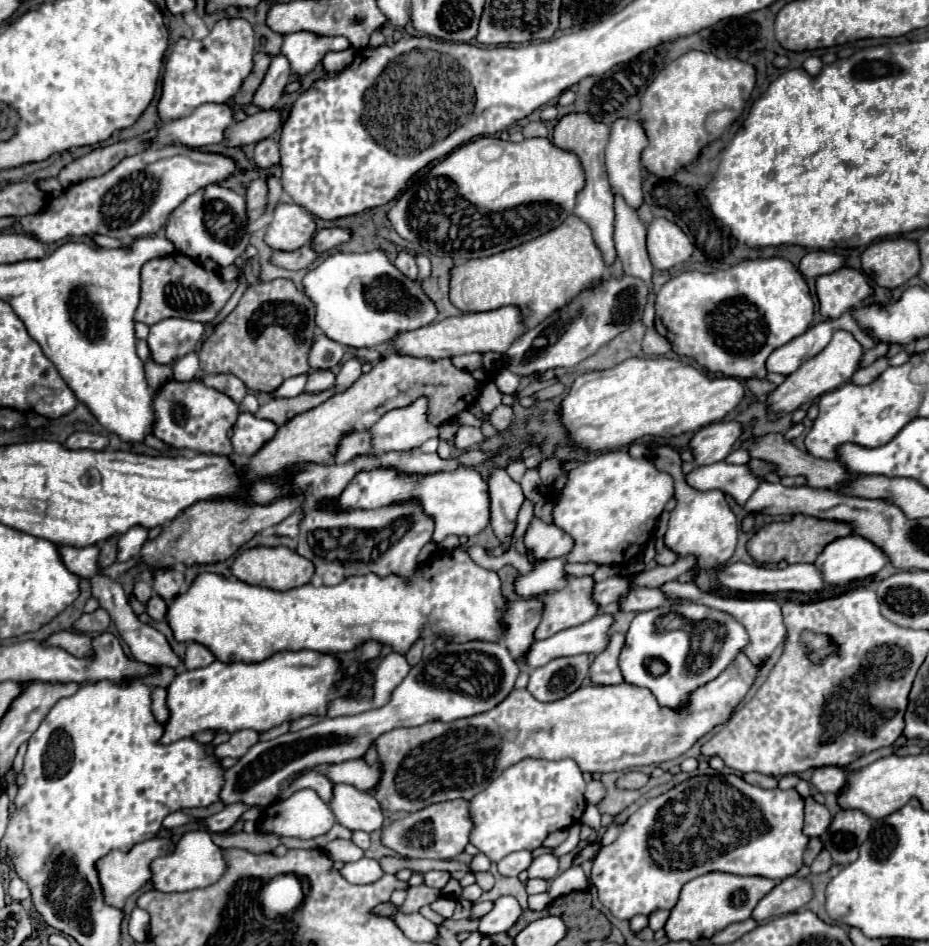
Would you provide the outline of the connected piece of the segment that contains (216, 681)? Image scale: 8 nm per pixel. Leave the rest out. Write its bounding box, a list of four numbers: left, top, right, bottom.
[161,650,353,744]

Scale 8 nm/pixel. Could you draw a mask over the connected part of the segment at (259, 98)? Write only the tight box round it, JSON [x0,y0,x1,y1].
[253,54,293,110]

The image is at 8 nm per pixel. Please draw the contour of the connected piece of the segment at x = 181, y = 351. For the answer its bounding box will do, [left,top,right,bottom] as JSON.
[147,318,205,364]

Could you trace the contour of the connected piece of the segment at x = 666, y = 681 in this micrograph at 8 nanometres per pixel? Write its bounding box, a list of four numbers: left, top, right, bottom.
[619,602,747,710]

